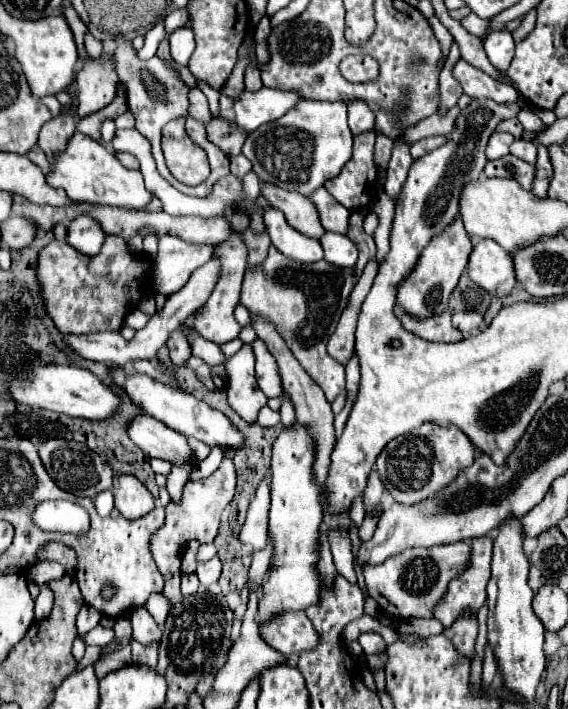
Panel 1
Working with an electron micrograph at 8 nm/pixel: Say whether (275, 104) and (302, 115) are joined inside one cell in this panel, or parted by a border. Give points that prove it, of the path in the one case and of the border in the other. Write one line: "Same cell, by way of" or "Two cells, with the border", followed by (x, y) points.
Two cells, with the border (249, 134), (252, 131), (258, 130), (258, 127), (262, 125), (273, 123), (276, 119), (281, 119), (288, 111), (295, 109), (298, 103), (303, 100)

